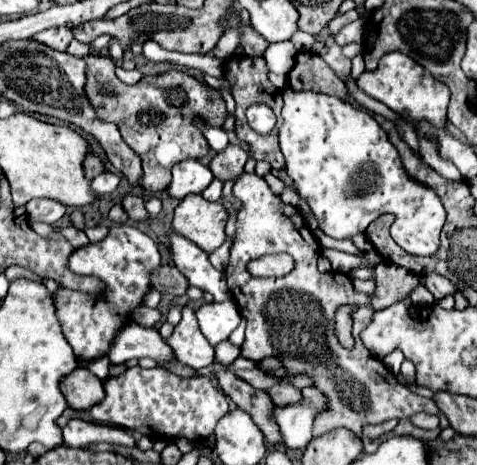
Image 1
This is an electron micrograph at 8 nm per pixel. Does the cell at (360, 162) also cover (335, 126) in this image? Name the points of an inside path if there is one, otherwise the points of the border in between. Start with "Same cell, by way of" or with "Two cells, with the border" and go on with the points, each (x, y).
Same cell, by way of (346, 144)

